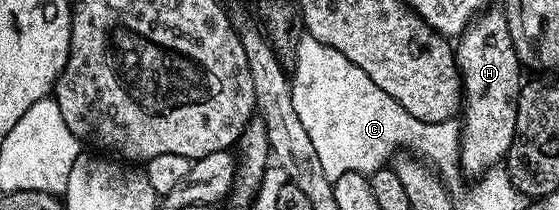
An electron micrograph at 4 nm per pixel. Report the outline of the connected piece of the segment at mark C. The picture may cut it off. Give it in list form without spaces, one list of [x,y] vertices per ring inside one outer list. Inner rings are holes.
[[[308,34],[302,35],[298,39],[297,61],[292,69],[291,83],[292,104],[298,120],[307,131],[308,138],[312,138],[312,146],[316,146],[316,154],[320,157],[320,166],[324,166],[324,174],[328,174],[330,181],[340,178],[340,174],[345,172],[369,174],[377,168],[385,168],[399,150],[417,154],[423,161],[429,162],[447,185],[453,186],[460,180],[458,144],[462,141],[462,129],[459,121],[451,118],[444,122],[420,122],[420,118],[412,118],[412,114],[408,114],[396,98],[384,94],[384,90],[380,90],[380,86],[376,86],[376,82],[372,82],[360,66],[348,62],[340,50],[332,50],[332,46],[324,46],[324,42]]]

